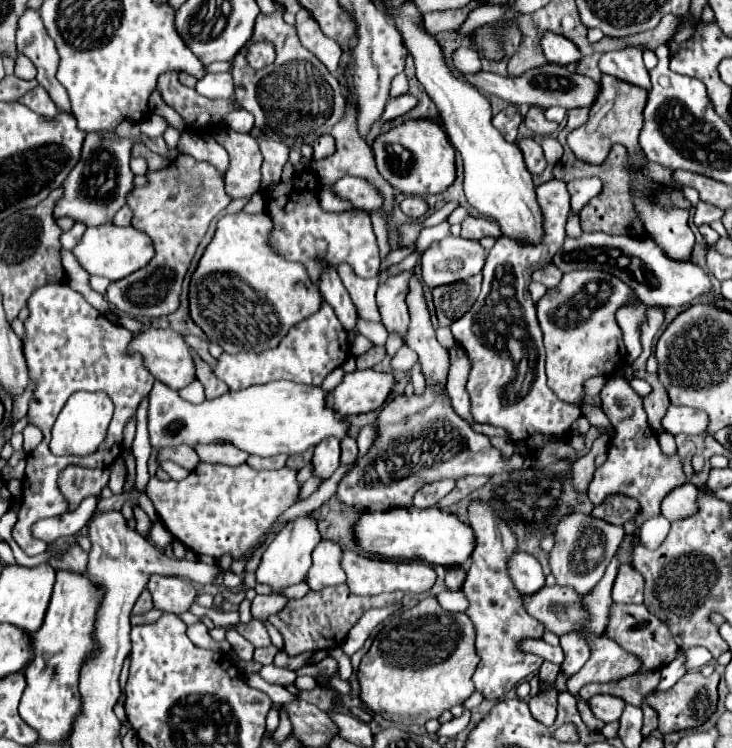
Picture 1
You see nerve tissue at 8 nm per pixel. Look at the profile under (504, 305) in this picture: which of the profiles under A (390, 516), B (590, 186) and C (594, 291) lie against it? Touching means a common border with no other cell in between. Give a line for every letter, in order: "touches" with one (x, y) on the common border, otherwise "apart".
A: apart
B: touches (569, 196)
C: touches (545, 361)

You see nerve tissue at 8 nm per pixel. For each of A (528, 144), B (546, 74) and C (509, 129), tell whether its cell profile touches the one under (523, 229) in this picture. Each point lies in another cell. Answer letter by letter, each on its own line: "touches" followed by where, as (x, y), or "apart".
A: touches (523, 159)
B: touches (471, 84)
C: touches (500, 132)

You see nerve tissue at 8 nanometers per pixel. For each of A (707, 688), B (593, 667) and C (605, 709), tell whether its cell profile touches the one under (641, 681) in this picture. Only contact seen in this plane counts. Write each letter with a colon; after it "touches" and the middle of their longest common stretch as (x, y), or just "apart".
A: touches (648, 694)
B: touches (607, 681)
C: touches (609, 694)

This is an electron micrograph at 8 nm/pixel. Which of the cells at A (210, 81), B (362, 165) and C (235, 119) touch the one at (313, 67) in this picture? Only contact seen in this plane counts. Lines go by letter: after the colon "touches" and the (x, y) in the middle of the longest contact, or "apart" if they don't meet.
A: touches (233, 83)
B: touches (339, 117)
C: touches (250, 115)

